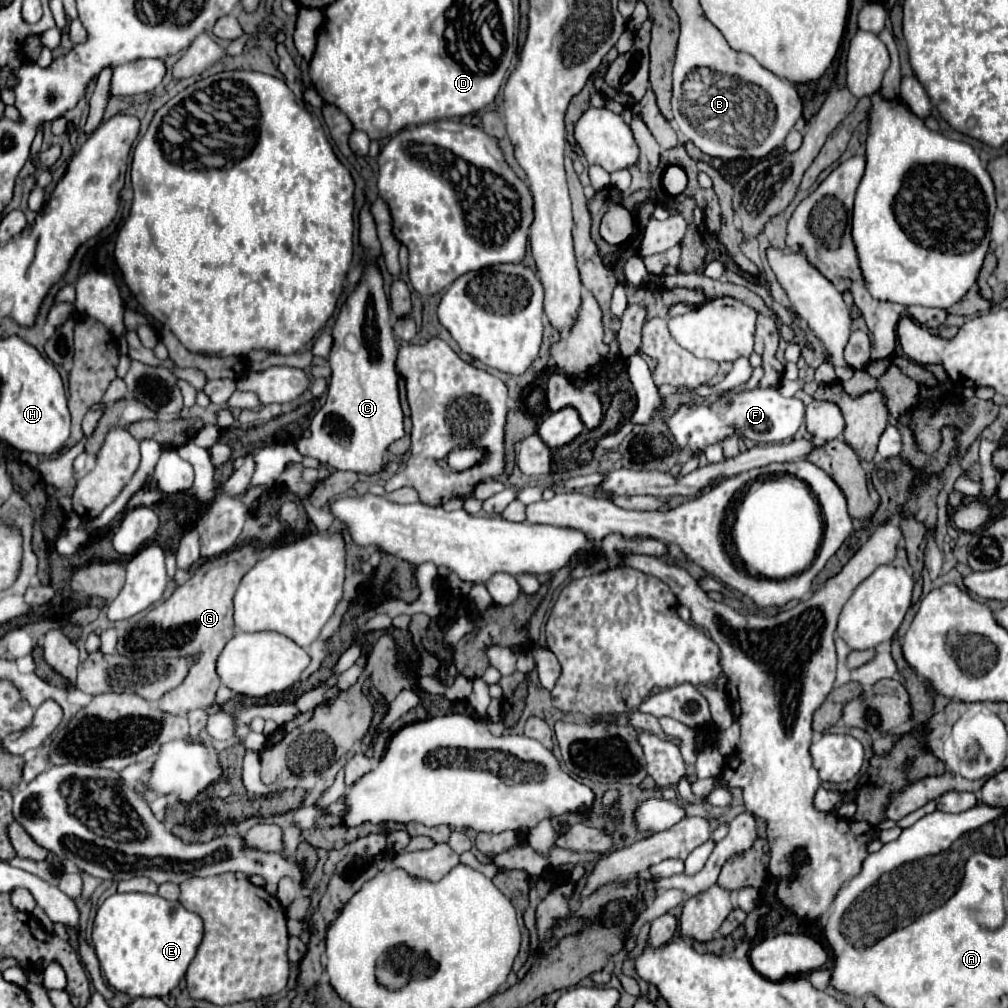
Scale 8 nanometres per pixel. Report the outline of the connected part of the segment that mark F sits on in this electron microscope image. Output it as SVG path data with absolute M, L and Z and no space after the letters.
M752 389L748 393L730 391L712 405L682 405L674 415L666 417L666 421L670 421L670 429L678 445L696 451L706 449L708 445L722 441L732 433L740 433L742 437L748 437L758 445L788 441L796 435L798 427L804 425L804 413L806 405L796 397L786 399L776 389Z

